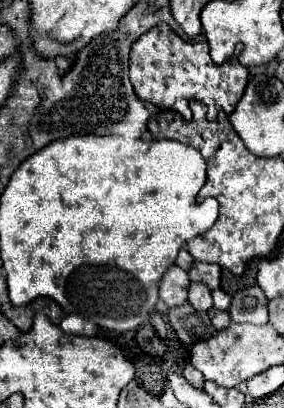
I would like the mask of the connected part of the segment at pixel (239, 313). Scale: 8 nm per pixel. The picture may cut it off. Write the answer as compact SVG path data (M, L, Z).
M258 286L238 290L232 296L230 316L234 322L266 324L268 322L268 298Z

